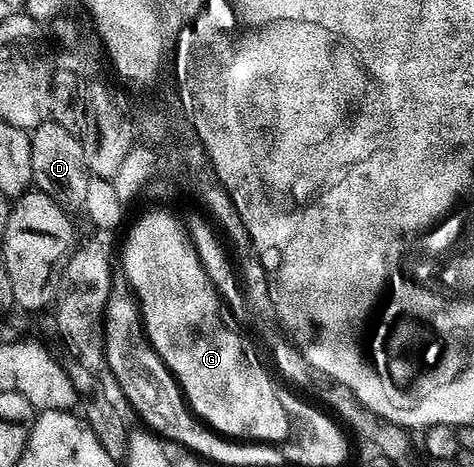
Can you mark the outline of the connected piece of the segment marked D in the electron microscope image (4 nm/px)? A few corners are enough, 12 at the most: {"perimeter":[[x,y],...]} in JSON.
{"perimeter":[[51,119],[31,132],[32,180],[81,210],[91,179],[81,138]]}

